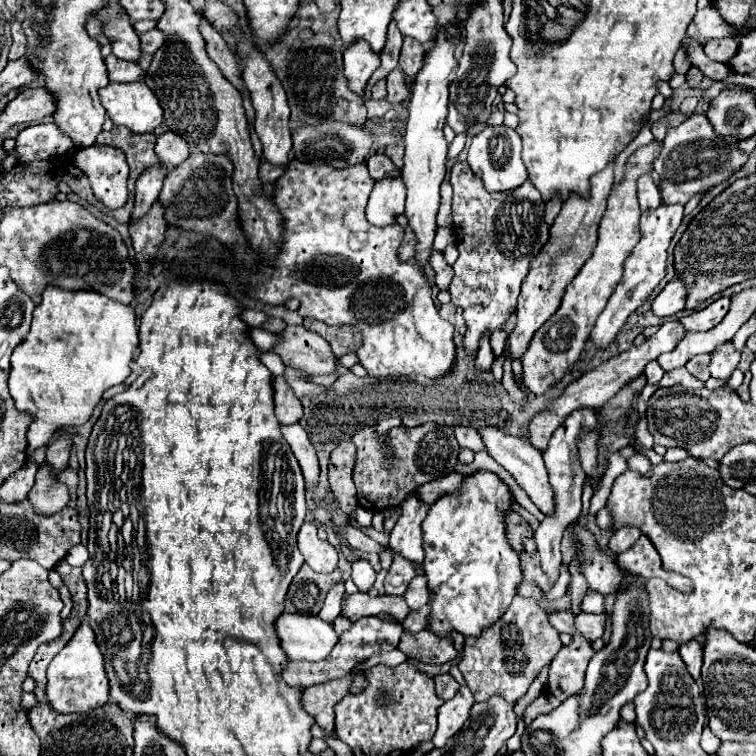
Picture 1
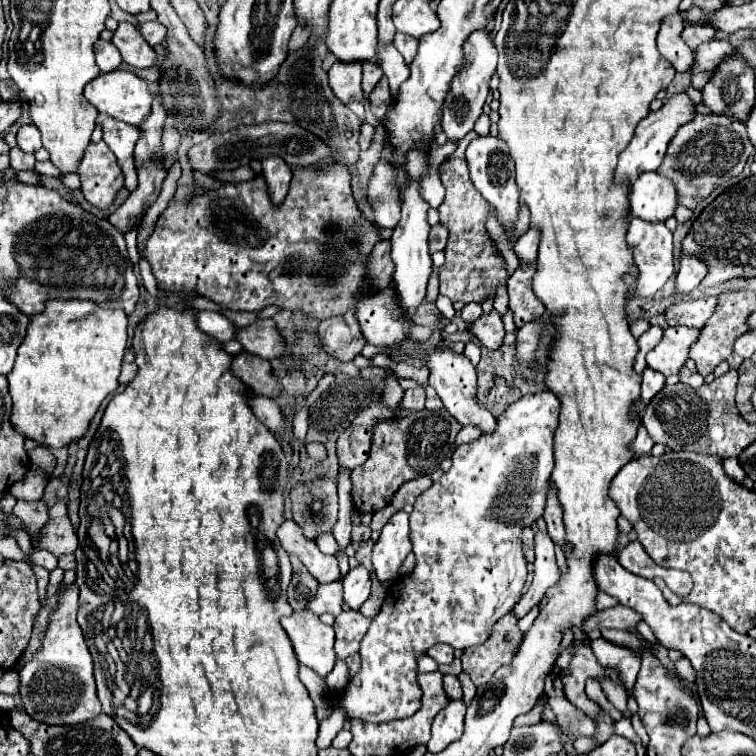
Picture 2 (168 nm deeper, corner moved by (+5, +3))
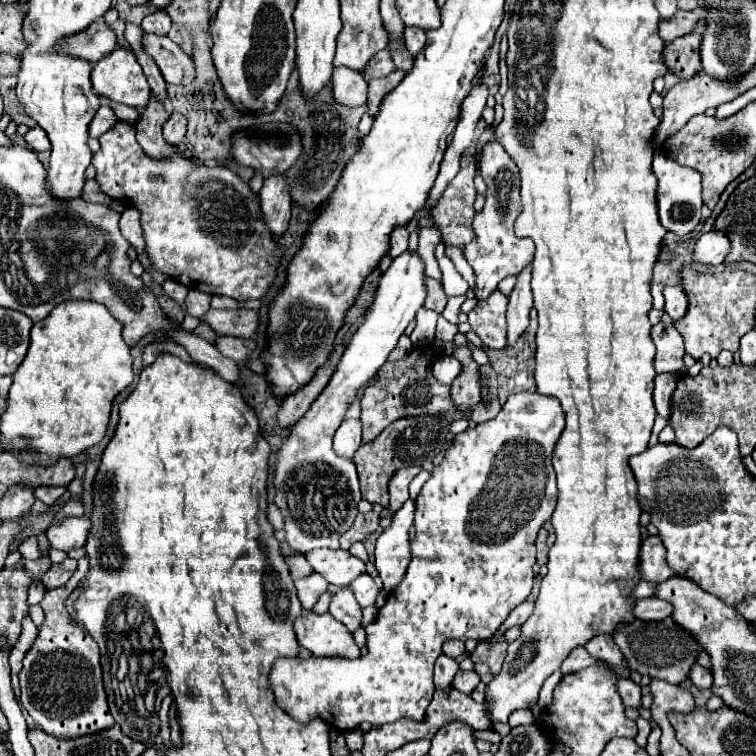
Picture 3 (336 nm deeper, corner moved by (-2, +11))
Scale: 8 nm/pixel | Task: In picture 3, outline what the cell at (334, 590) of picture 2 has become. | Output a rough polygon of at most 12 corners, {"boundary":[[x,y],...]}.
{"boundary":[[319,573],[295,581],[303,609],[311,609],[325,589]]}

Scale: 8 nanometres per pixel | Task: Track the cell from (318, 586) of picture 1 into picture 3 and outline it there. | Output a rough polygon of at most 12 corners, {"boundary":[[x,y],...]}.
{"boundary":[[285,541],[281,553],[293,579],[311,575],[313,567],[305,555],[291,553]]}

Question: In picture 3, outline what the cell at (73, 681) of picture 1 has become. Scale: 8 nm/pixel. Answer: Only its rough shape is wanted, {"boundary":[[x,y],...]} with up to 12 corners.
{"boundary":[[47,589],[23,657],[21,705],[57,739],[115,725],[99,649]]}

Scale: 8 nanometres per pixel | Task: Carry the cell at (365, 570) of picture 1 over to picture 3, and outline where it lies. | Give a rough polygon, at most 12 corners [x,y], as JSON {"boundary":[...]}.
{"boundary":[[369,573],[351,583],[361,609],[375,605],[379,589]]}

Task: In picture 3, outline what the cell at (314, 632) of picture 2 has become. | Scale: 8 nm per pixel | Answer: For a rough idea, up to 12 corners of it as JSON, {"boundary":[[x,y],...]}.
{"boundary":[[329,613],[295,621],[299,645],[315,657],[357,659],[353,633]]}

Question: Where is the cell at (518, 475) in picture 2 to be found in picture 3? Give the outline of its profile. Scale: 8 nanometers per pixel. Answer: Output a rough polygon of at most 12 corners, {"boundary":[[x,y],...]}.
{"boundary":[[539,393],[455,435],[357,659],[281,657],[341,733],[423,719],[441,645],[531,593],[565,417]]}

